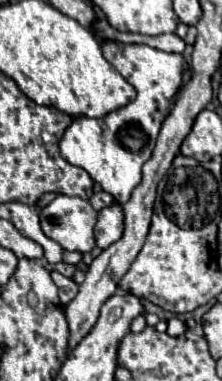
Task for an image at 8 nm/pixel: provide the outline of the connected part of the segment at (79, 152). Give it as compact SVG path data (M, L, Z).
M104 40L102 50L104 58L134 86L136 100L106 114L104 118L76 116L60 140L60 154L70 164L84 168L104 192L124 204L132 190L140 184L142 164L150 158L170 102L180 90L184 56L168 54L146 44L120 44L112 40Z

